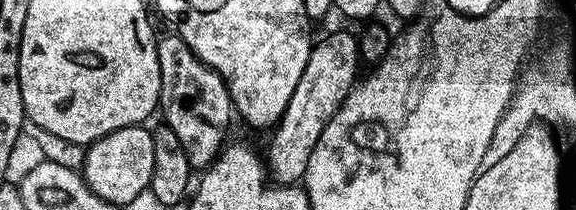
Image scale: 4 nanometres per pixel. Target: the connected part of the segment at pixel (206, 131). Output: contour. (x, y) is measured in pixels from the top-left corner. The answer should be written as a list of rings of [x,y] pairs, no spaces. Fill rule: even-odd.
[[[176,34],[161,36],[157,41],[159,74],[161,75],[160,115],[165,115],[164,127],[175,130],[179,142],[187,153],[187,162],[194,170],[204,170],[216,160],[226,143],[225,131],[229,119],[234,119],[235,109],[223,78],[213,68],[196,56]]]

